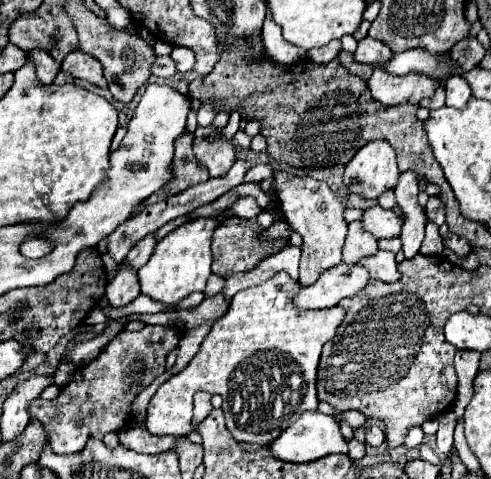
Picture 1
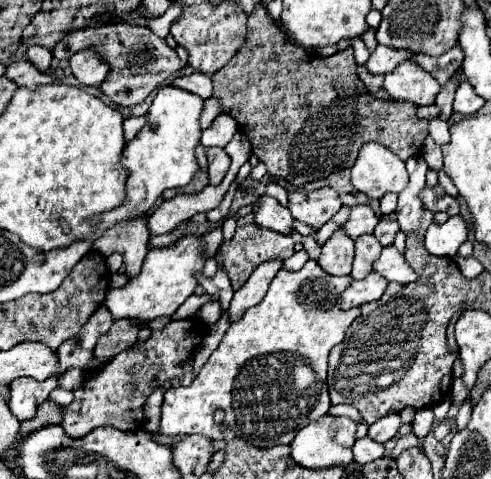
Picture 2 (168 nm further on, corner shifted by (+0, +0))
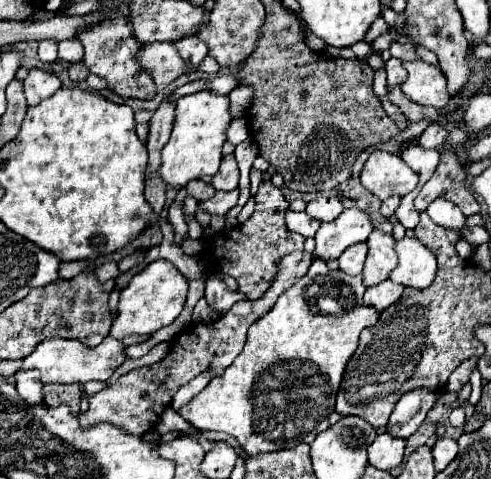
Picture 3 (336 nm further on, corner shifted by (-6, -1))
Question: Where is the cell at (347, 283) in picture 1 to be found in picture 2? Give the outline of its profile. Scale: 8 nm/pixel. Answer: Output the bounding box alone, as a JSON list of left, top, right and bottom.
[340,270,388,310]

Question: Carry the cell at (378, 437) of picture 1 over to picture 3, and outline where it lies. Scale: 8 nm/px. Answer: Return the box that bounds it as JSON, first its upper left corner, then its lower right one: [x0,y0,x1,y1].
[386,389,436,439]

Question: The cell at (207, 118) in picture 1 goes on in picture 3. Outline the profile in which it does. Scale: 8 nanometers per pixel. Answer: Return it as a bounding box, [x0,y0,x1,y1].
[228,117,250,145]

